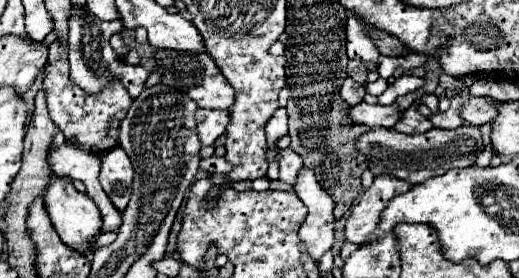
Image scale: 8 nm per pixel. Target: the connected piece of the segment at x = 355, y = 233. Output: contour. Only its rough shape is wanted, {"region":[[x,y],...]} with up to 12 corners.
{"region":[[378,175],[346,221],[344,235],[366,243],[390,199],[412,185]]}

